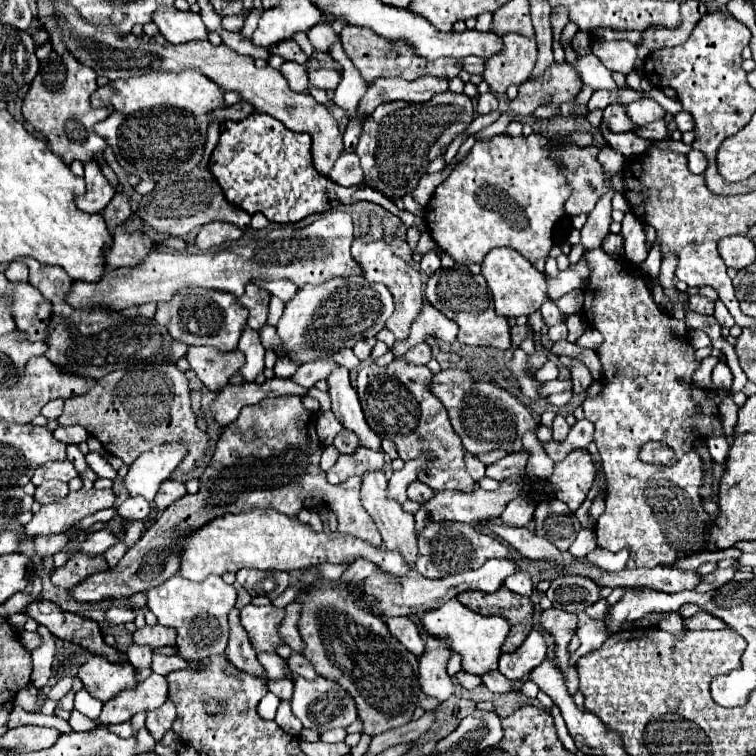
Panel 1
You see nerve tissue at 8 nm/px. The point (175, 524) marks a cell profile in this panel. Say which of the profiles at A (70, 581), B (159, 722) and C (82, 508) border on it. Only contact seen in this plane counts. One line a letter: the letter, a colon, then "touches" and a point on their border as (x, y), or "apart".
A: touches (87, 578)
B: apart
C: apart

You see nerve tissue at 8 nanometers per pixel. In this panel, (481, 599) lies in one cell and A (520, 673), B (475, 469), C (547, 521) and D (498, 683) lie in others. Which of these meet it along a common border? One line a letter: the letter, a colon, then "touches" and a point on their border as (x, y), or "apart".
A: touches (520, 645)
B: apart
C: apart
D: apart

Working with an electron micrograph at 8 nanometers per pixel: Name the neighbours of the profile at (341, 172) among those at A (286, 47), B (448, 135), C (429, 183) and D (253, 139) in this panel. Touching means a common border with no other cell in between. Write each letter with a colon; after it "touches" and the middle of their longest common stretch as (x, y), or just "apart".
A: apart
B: touches (360, 165)
C: apart
D: touches (343, 185)

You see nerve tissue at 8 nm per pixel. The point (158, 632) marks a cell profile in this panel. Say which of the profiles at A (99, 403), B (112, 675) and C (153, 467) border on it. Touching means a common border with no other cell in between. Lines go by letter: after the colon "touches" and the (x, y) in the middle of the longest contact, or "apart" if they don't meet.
A: apart
B: apart
C: apart

